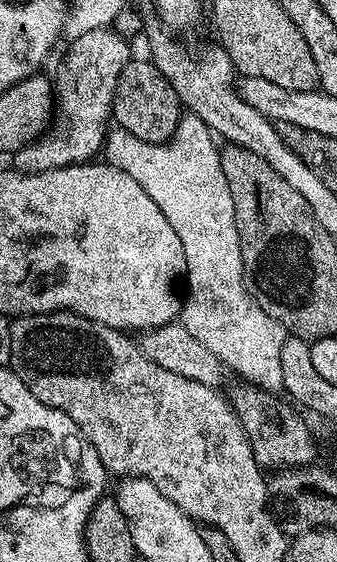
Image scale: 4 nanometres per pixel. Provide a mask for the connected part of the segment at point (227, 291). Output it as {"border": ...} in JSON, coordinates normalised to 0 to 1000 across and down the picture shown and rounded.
{"border":[[[549,199],[510,247],[481,258],[433,254],[353,226],[323,228],[309,246],[303,279],[318,292],[374,304],[386,319],[415,327],[421,340],[433,340],[433,347],[445,347],[445,354],[469,361],[481,383],[504,390],[504,404],[528,411],[528,425],[540,425],[558,528],[552,521],[528,566],[531,577],[546,578],[552,589],[564,589],[564,596],[588,603],[588,610],[635,625],[635,632],[647,632],[656,646],[685,662],[691,657],[694,662],[715,664],[712,671],[727,680],[789,694],[831,696],[843,690],[831,633],[849,594],[822,571],[801,568],[801,560],[777,553],[742,520],[724,482],[718,440],[706,432],[706,404],[694,397],[694,354],[682,347],[682,326],[671,326],[671,311],[659,311],[653,265],[629,249],[635,238],[617,221],[588,212],[588,205]]]}

